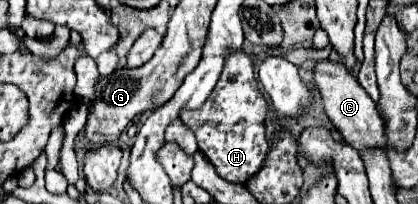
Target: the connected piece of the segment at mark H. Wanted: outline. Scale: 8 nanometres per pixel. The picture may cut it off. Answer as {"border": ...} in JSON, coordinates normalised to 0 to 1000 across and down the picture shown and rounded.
{"border":[[[574,245],[550,255],[550,275],[541,284],[522,412],[502,451],[498,490],[464,539],[435,529],[431,578],[464,637],[474,735],[502,784],[522,863],[560,902],[589,902],[593,873],[603,873],[627,824],[641,745],[636,549],[641,500],[608,373],[603,294]]]}

